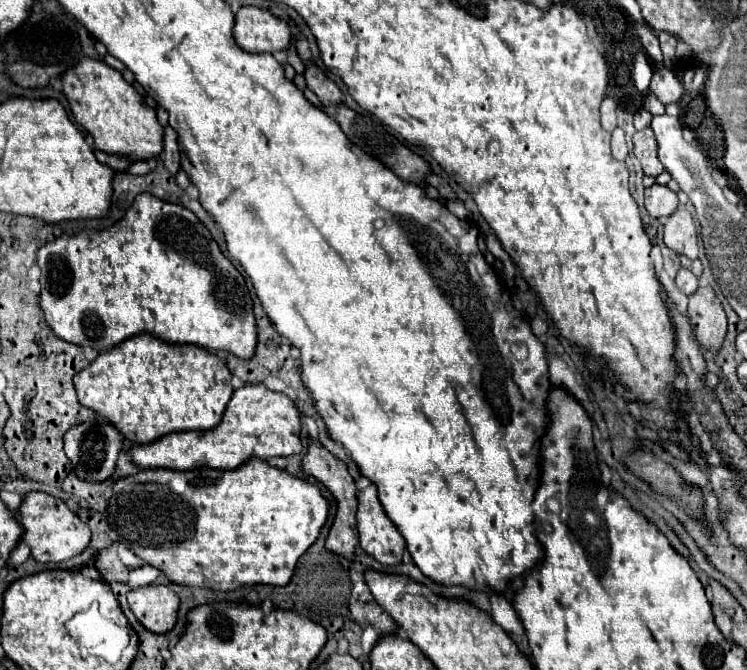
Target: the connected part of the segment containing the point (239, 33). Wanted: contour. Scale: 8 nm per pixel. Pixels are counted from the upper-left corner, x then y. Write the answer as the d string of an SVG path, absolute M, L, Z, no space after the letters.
M241 7L235 15L233 37L243 51L273 53L287 49L291 41L289 25L259 7Z

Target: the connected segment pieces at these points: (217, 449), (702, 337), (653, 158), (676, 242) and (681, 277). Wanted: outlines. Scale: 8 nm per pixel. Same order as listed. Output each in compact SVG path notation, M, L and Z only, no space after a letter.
M245 385L235 389L223 421L209 431L185 431L169 433L149 445L133 445L131 457L139 467L163 467L163 469L235 469L247 463L251 457L289 457L301 453L301 417L295 401L285 393L275 393L265 385Z
M701 285L689 297L689 317L697 333L697 341L707 349L717 351L727 333L727 317L721 301L709 285Z
M649 127L635 133L633 145L635 145L635 157L641 161L641 167L643 167L645 175L657 177L665 171L665 167L657 159L657 141L655 141L655 135Z
M677 209L669 215L665 223L665 245L679 255L689 259L697 259L699 243L697 243L697 229L693 217L687 209Z
M679 269L675 283L677 283L677 287L679 287L683 293L687 293L687 295L691 295L691 293L697 289L697 277L695 277L689 269Z

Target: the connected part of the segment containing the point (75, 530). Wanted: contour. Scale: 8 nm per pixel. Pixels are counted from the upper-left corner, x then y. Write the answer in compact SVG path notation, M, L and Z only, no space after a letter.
M27 493L17 517L25 529L23 541L31 547L31 557L41 563L67 561L83 553L91 543L91 529L61 499L47 493Z

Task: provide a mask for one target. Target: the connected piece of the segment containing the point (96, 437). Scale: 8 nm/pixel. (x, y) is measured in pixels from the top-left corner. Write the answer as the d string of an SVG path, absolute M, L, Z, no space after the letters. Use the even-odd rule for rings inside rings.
M103 419L81 423L79 427L71 427L65 433L65 453L73 465L73 473L81 481L89 481L89 483L101 483L101 481L109 479L115 471L115 463L123 449L123 441L125 441L123 435L113 425L103 423ZM105 431L109 431L109 433L105 433Z

